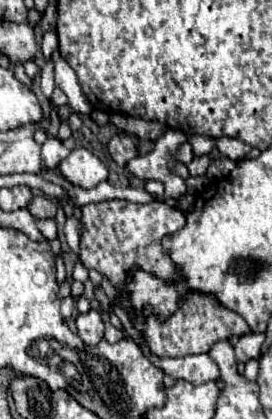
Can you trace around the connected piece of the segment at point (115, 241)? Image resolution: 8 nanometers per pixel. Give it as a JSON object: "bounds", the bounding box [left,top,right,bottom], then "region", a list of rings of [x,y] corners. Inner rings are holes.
{"bounds":[81,199,185,287],"region":[[[117,199],[101,201],[101,203],[89,203],[89,205],[81,207],[81,211],[83,211],[83,225],[85,225],[83,235],[81,235],[81,261],[85,263],[87,269],[95,269],[95,271],[107,275],[115,287],[121,287],[129,279],[129,271],[135,267],[145,269],[145,271],[149,271],[149,273],[153,273],[165,281],[175,279],[175,265],[169,259],[169,255],[163,251],[161,237],[185,227],[185,213],[183,211],[169,207],[161,201],[139,205],[139,203],[117,201]]]}

